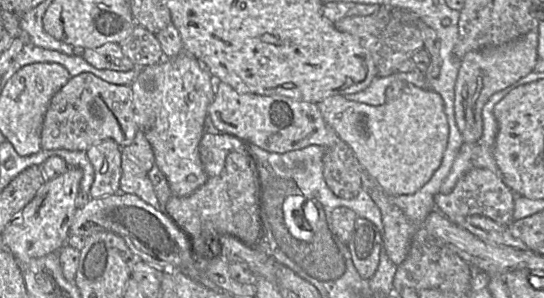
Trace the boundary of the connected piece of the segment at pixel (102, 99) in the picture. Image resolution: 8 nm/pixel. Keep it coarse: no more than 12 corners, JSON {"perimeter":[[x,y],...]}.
{"perimeter":[[92,73],[52,97],[41,149],[124,148],[138,131],[131,85]]}

